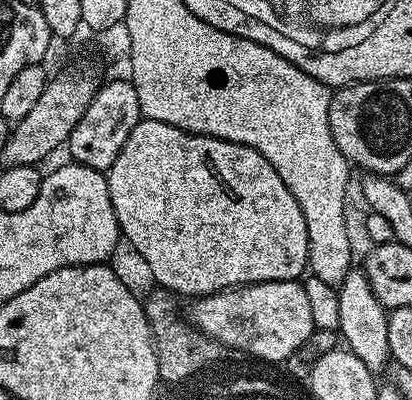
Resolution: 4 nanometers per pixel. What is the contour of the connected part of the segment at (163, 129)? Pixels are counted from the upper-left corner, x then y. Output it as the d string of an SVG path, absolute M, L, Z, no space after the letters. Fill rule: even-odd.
M142 118L132 128L132 136L124 140L124 148L120 148L120 156L110 165L106 174L108 192L112 196L112 208L116 212L118 228L123 239L130 241L130 246L142 257L144 265L150 269L157 285L175 295L194 294L205 296L216 294L219 290L229 290L232 286L249 286L251 282L292 282L301 279L307 273L310 260L308 248L308 228L304 220L304 212L300 212L300 204L296 204L296 196L288 192L284 180L276 176L276 168L260 156L250 146L236 144L219 138L209 138L203 134L190 134L186 130L176 128L172 124L157 122L151 118Z

